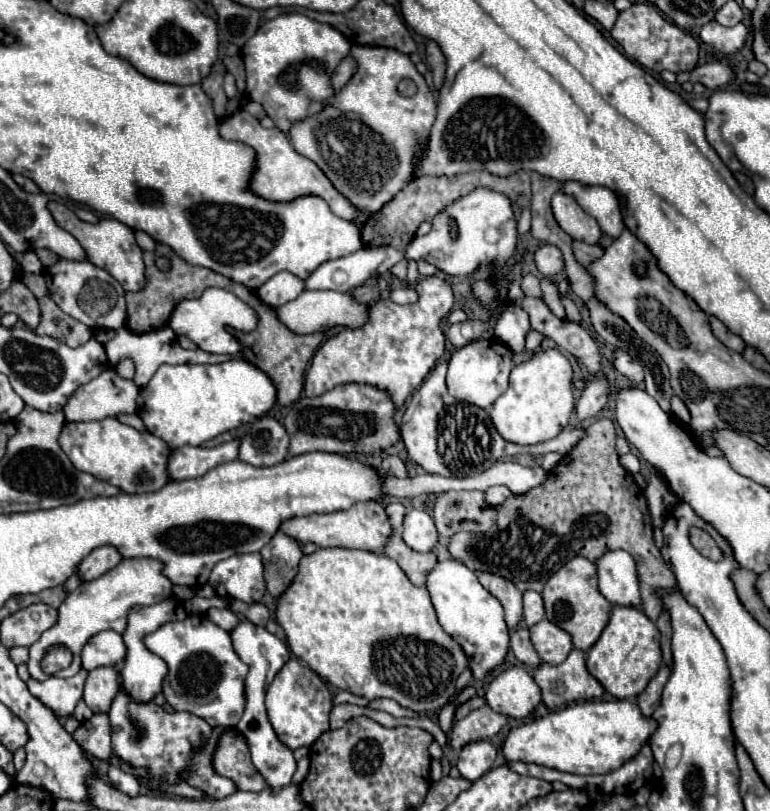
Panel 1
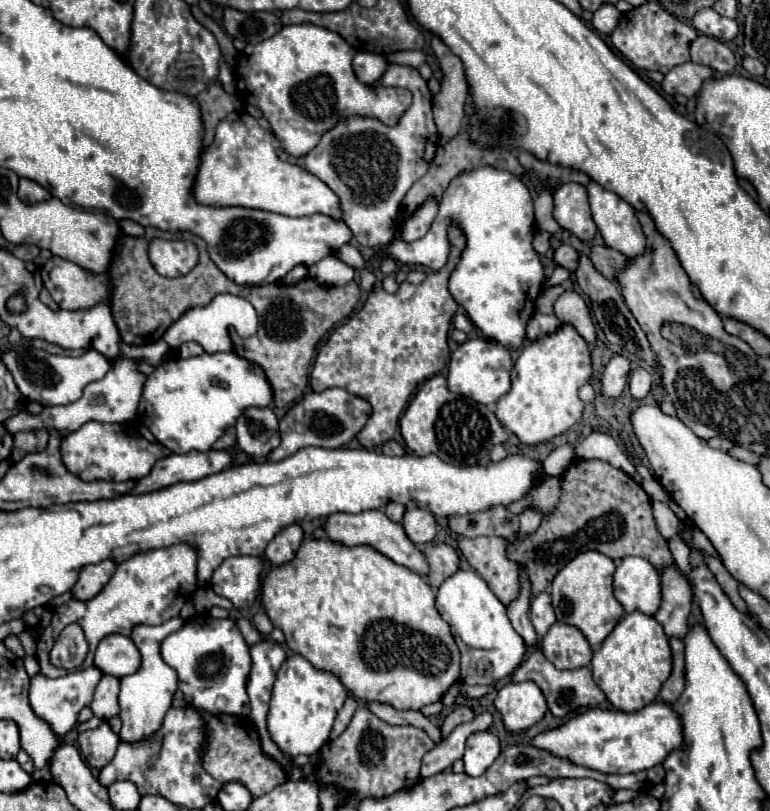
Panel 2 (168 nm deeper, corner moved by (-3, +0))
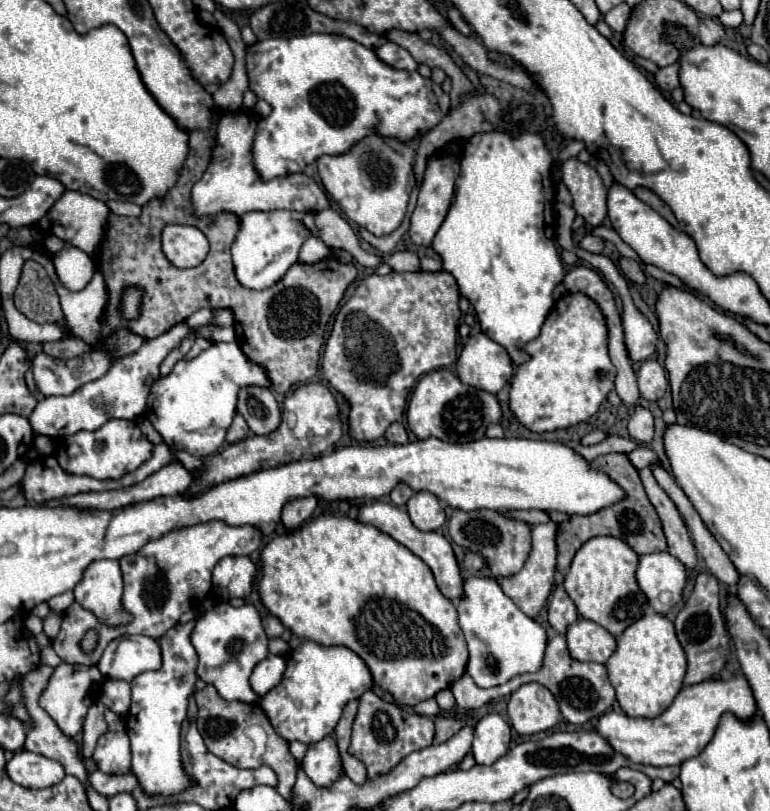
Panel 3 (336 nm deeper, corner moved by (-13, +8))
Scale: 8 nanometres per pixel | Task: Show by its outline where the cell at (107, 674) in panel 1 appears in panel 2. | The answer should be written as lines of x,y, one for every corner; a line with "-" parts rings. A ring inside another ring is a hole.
102,675
102,679
96,685
94,699
90,703
90,709
98,719
108,721
120,713
118,693
120,693
120,679
114,675

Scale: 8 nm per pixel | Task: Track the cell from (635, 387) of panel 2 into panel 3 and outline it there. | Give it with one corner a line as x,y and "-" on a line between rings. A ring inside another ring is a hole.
654,359
644,361
638,371
638,387
640,387
640,395
644,399
648,399
648,401
660,399
668,387
666,369
660,363
656,363

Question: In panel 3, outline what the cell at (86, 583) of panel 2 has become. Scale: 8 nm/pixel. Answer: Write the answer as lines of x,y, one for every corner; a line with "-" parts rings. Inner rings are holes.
102,559
90,563
82,581
74,587
74,595
76,603
92,611
104,625
126,625
132,617
122,607
122,573
116,561

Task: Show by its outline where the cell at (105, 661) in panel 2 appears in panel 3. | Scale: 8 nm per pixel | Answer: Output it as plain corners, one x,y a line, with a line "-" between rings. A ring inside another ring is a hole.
146,635
122,637
118,641
112,641
98,661
98,669
106,679
120,679
128,683
136,675
144,671
158,671
160,667
160,645
156,639

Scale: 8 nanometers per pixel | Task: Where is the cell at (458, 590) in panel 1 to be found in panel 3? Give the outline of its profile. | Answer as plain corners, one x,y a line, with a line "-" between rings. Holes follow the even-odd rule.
470,577
464,581
464,599
458,603
458,615
460,615
460,629
466,637
468,645
468,663
466,663
466,673
474,679
474,683
482,689
498,687
514,679
516,675
522,673
534,673
540,671
544,665
544,653
546,653
546,631
540,623
530,619
526,613
522,613
510,597
504,595
500,585
490,579
490,577

